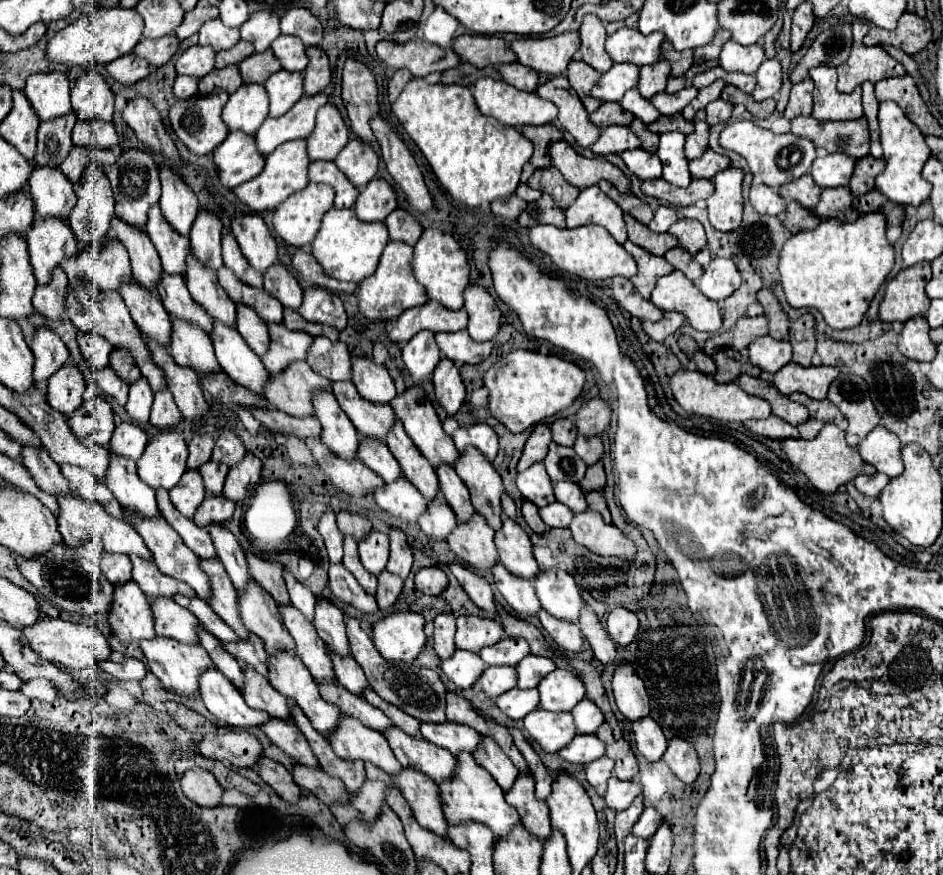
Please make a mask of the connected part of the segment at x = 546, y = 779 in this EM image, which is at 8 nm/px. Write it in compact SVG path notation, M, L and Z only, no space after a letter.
M511 729L511 733L513 733L513 739L515 739L515 747L517 747L517 749L521 751L521 755L525 757L525 761L527 761L527 765L529 765L529 771L531 771L531 775L533 775L533 779L535 779L535 797L537 797L539 801L547 801L547 797L551 795L551 785L553 785L551 773L545 769L545 765L541 763L539 755L537 755L537 753L529 747L529 743L523 739L521 731Z

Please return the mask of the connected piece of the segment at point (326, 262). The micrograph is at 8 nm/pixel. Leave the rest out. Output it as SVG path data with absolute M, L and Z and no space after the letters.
M329 209L323 215L321 229L313 241L313 257L319 261L325 275L331 275L339 281L359 283L375 273L387 243L389 239L383 223L359 223L353 209Z

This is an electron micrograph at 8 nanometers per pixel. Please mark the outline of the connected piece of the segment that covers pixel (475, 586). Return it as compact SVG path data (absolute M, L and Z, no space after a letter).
M451 563L449 569L457 577L457 581L461 583L461 587L465 589L465 593L471 597L471 601L479 609L483 609L487 615L497 617L497 607L495 607L493 591L491 591L487 579L481 577L481 575L475 575L473 571L467 571L463 565L457 565L457 563Z

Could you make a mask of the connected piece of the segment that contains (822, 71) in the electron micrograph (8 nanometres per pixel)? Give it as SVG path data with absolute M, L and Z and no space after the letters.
M819 65L809 69L811 79L815 81L813 93L813 117L819 121L843 121L843 119L859 119L863 115L861 109L861 89L857 87L853 93L845 95L835 89L837 75L833 67Z

